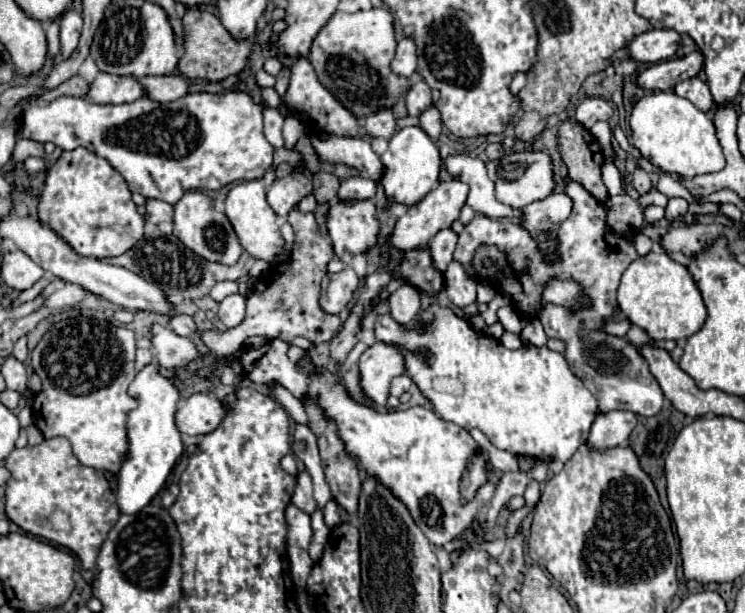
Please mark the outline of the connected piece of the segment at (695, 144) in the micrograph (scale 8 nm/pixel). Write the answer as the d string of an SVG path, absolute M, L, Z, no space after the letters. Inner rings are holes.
M659 91L653 95L641 97L633 107L629 125L633 131L633 135L631 135L633 147L639 149L647 161L651 161L655 167L659 167L665 173L677 173L681 177L695 177L695 175L703 175L703 173L715 173L725 167L725 159L723 159L721 147L719 147L719 141L715 137L715 125L713 125L711 117L707 113L699 111L691 101L679 97L671 91Z

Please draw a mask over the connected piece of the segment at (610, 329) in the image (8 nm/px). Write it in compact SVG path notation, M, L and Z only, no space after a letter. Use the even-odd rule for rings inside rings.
M627 319L622 322L608 321L601 330L610 335L624 337L631 325L632 324Z

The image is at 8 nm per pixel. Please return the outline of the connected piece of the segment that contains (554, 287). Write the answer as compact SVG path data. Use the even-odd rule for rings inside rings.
M551 279L551 281L545 285L543 301L545 301L545 303L563 305L563 307L567 307L567 309L573 309L579 291L581 291L581 287L579 287L573 279L567 279L567 281Z

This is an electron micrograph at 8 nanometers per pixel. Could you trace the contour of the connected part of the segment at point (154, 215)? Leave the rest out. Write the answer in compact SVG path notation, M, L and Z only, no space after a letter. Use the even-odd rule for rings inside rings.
M149 199L147 203L147 213L149 213L149 221L151 223L163 223L163 221L171 221L173 219L173 205L165 203L165 201L157 201L157 199Z

